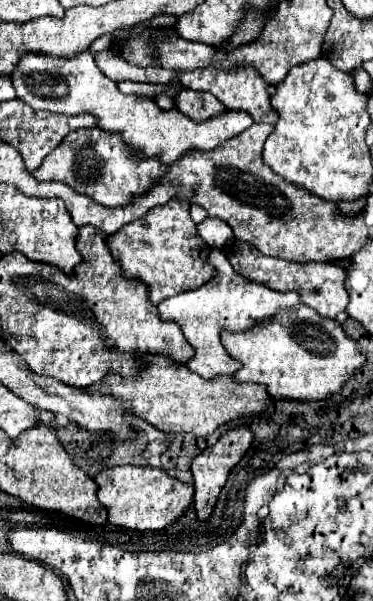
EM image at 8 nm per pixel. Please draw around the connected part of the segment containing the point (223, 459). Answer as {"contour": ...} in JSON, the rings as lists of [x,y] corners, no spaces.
{"contour":[[[234,428],[228,430],[214,446],[206,448],[202,454],[198,454],[192,462],[192,474],[194,474],[194,510],[198,520],[208,520],[212,516],[212,510],[218,502],[220,490],[224,488],[230,470],[242,460],[242,456],[246,454],[246,450],[252,444],[252,432],[248,428]]]}

